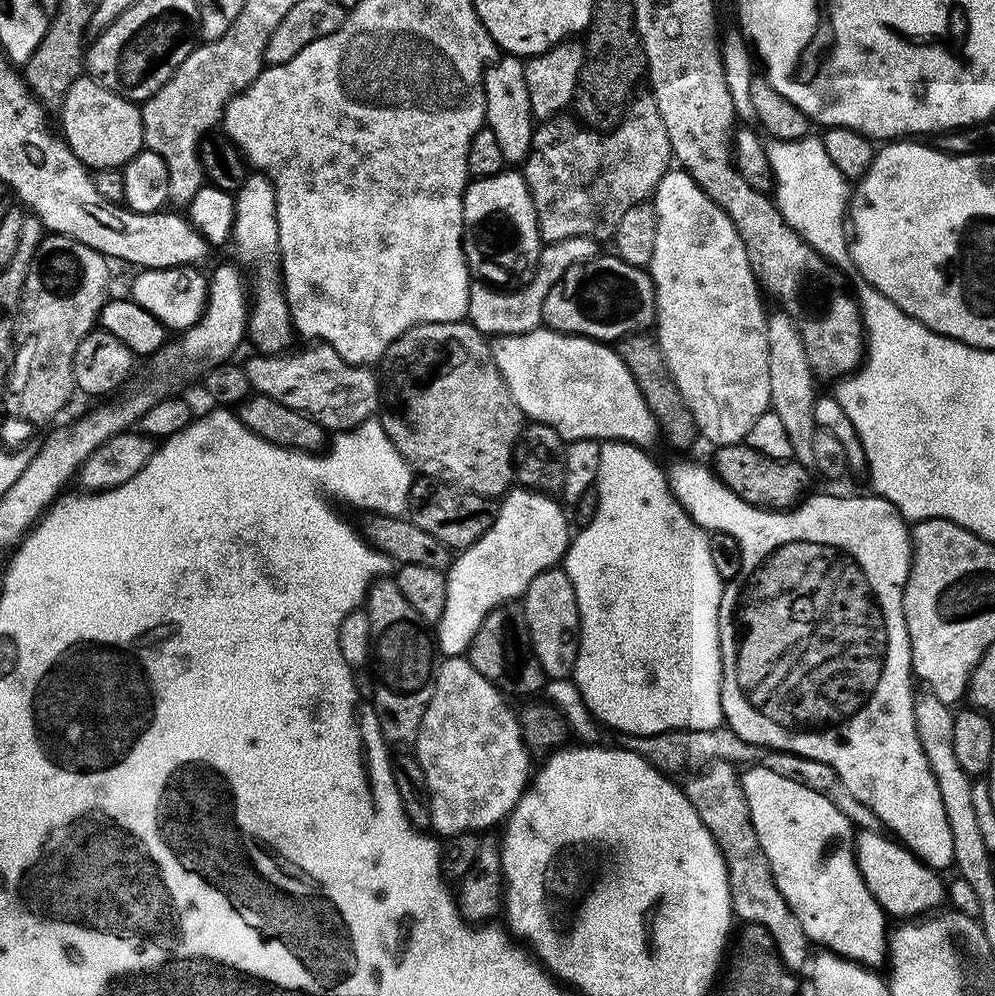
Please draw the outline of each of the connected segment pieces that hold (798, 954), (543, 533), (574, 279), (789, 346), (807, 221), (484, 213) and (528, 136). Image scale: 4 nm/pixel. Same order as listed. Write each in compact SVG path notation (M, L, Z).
M716 763L684 784L687 800L691 802L702 822L710 830L727 864L728 884L731 887L733 913L745 923L762 925L774 938L776 949L788 969L800 972L810 960L810 941L797 916L777 888L769 860L765 856L753 822L749 817L749 804L740 786L737 769L728 763Z
M523 486L510 488L501 497L502 506L497 509L486 534L455 555L445 571L446 603L442 618L434 626L434 640L443 657L465 655L474 634L493 609L512 602L514 598L523 597L538 573L555 567L565 557L570 543L570 531L568 532L568 520L555 500L555 497L535 489Z
M599 254L592 260L586 261L584 264L570 266L569 270L563 276L562 283L556 284L546 294L546 300L542 304L543 323L551 328L554 332L562 332L570 336L587 336L589 340L599 340L601 342L615 342L623 340L625 336L643 333L645 330L651 329L656 322L656 285L652 282L652 277L647 271L638 266L630 266L630 262L620 259L615 254Z
M776 310L776 313L771 313L768 316L768 365L770 366L770 410L774 414L778 414L778 419L784 425L790 443L794 446L792 454L795 460L802 467L812 470L814 469L814 434L818 430L813 408L818 397L818 391L812 385L814 373L808 365L799 327L780 310Z
M809 134L798 140L772 140L767 149L774 181L774 203L783 214L784 221L831 265L851 273L855 264L852 261L846 223L846 213L850 208L850 184L826 154L823 139L819 135Z
M505 170L481 180L473 179L469 183L464 190L464 257L473 277L492 286L511 285L511 280L519 276L527 277L533 271L539 262L541 249L538 214L534 210L528 184L519 171Z
M504 54L484 73L484 119L486 127L494 130L498 146L509 165L519 165L532 149L534 117L527 94L525 61L521 57Z

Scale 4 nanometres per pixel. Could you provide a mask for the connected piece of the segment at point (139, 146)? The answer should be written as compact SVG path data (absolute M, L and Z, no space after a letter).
M81 75L74 81L70 90L66 90L63 104L59 105L60 124L64 127L62 138L70 146L70 150L89 170L123 169L145 147L144 123L140 117L140 108L126 97L112 92L106 85L93 78L91 75Z

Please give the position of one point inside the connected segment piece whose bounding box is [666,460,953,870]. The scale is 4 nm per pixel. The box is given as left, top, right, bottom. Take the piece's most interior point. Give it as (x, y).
(816, 660)

